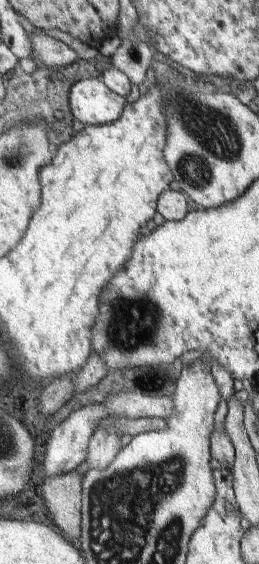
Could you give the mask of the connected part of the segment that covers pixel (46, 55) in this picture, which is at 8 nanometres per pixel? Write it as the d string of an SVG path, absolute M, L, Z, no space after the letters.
M32 26L32 29L28 29L28 34L33 45L33 57L38 65L66 67L78 59L77 52L71 46L43 32L43 29Z

